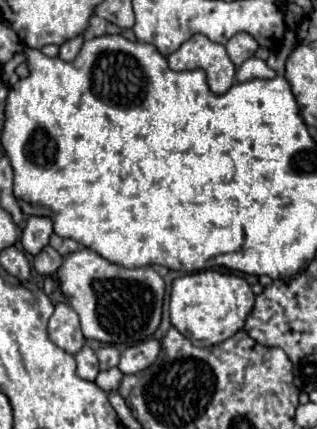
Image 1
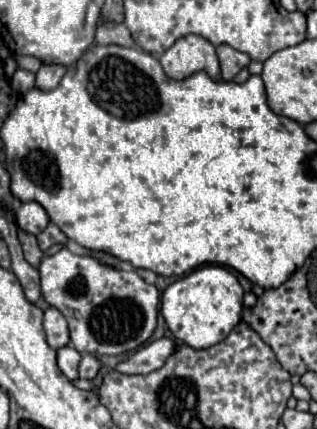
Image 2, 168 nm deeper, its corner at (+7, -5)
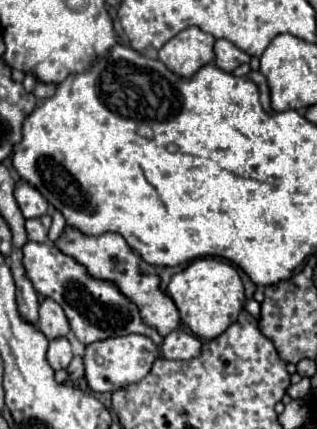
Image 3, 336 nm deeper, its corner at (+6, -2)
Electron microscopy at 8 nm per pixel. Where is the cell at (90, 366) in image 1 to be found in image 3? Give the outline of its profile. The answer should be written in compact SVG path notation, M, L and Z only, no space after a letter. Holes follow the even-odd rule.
M57 338L49 342L49 350L47 350L47 360L55 370L65 370L69 366L69 362L73 360L73 352L71 352L71 344L67 338Z

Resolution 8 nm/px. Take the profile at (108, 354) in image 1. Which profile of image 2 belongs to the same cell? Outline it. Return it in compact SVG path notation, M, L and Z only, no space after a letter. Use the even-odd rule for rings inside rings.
M82 355L82 361L78 365L78 377L80 379L94 379L100 369L100 363L94 355Z

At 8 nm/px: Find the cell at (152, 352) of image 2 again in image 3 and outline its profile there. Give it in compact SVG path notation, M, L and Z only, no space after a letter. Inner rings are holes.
M173 330L163 338L159 352L161 352L161 358L189 360L199 354L199 348L201 348L201 342L197 336L193 336L187 330Z

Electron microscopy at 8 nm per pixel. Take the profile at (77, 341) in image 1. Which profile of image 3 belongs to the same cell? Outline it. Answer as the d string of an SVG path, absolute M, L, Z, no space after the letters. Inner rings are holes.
M51 298L43 300L43 304L39 306L39 322L37 322L37 326L49 340L65 338L69 334L67 316L65 316L63 308Z

